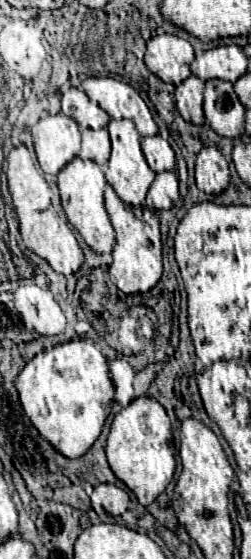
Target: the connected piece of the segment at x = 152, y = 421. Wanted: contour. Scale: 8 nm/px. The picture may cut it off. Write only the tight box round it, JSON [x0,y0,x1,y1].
[105,398,175,506]

